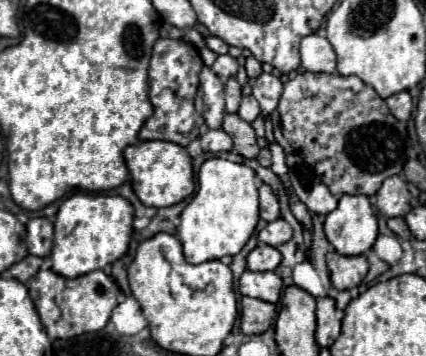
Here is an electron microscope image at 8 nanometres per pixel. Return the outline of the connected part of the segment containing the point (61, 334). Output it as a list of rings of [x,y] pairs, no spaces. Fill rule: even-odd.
[[[44,266],[30,280],[28,294],[32,294],[32,302],[36,302],[36,310],[50,338],[74,338],[86,332],[102,330],[118,304],[118,286],[102,270],[94,270],[78,278],[64,278]]]

